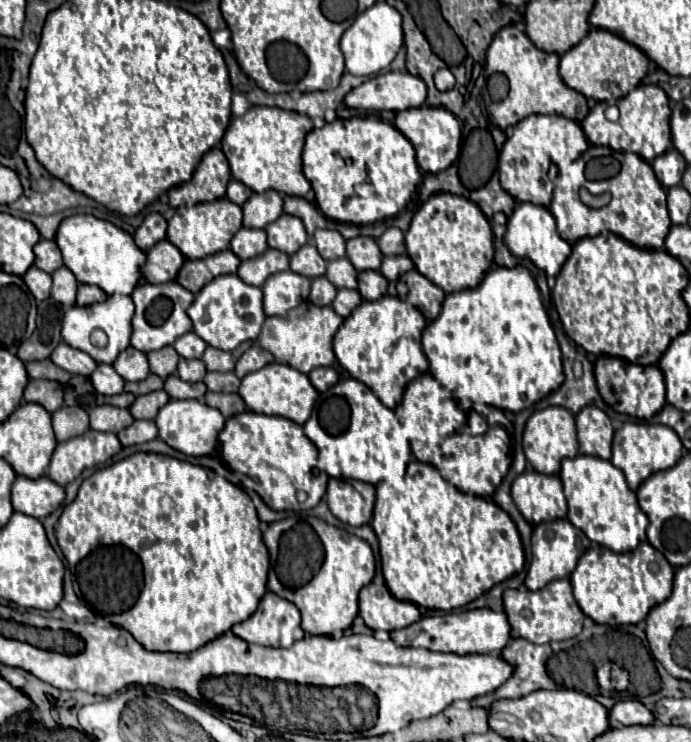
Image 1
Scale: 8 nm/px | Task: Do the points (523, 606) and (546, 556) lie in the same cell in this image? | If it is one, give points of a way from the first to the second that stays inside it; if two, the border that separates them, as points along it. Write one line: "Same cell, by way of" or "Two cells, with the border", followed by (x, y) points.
Two cells, with the border (531, 593), (536, 593), (538, 592), (538, 590), (543, 590), (543, 587), (547, 585), (547, 583), (555, 581), (555, 579), (570, 578)

